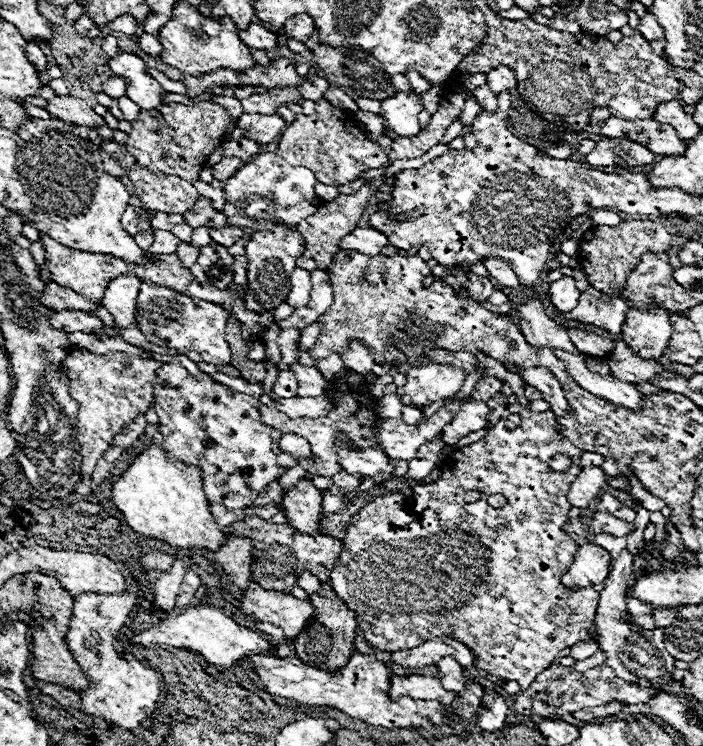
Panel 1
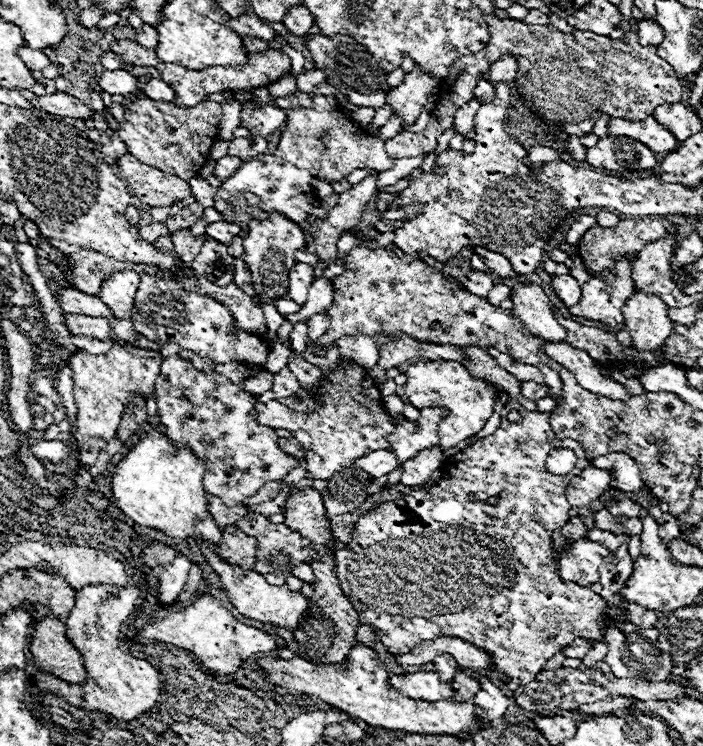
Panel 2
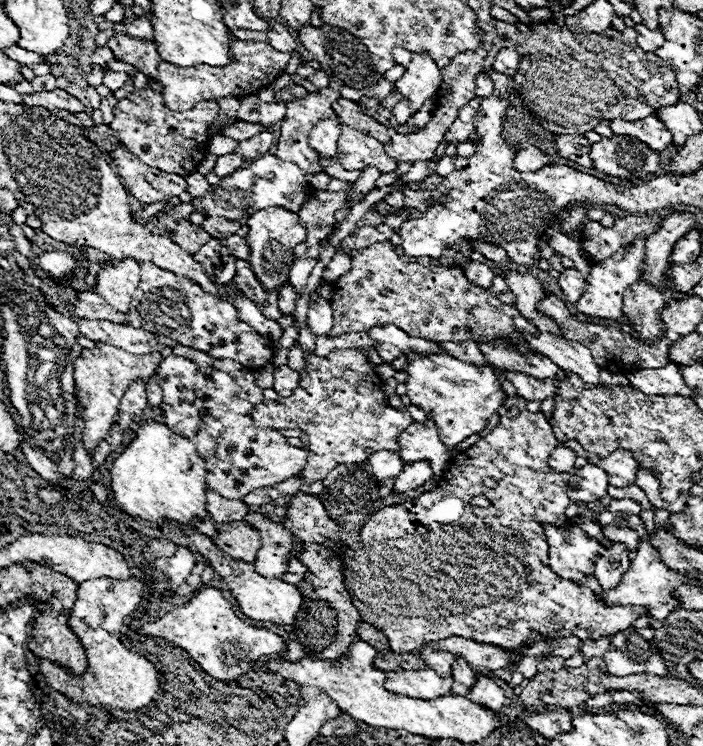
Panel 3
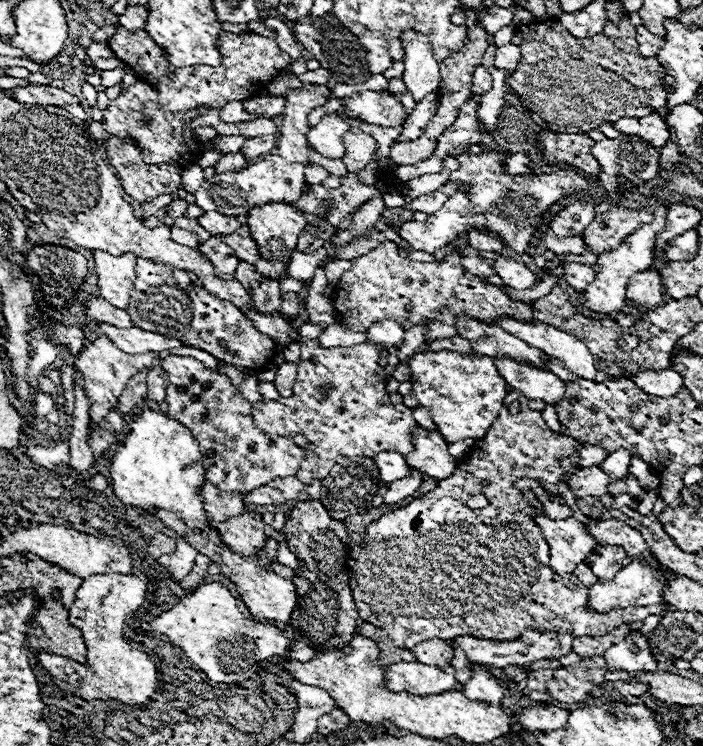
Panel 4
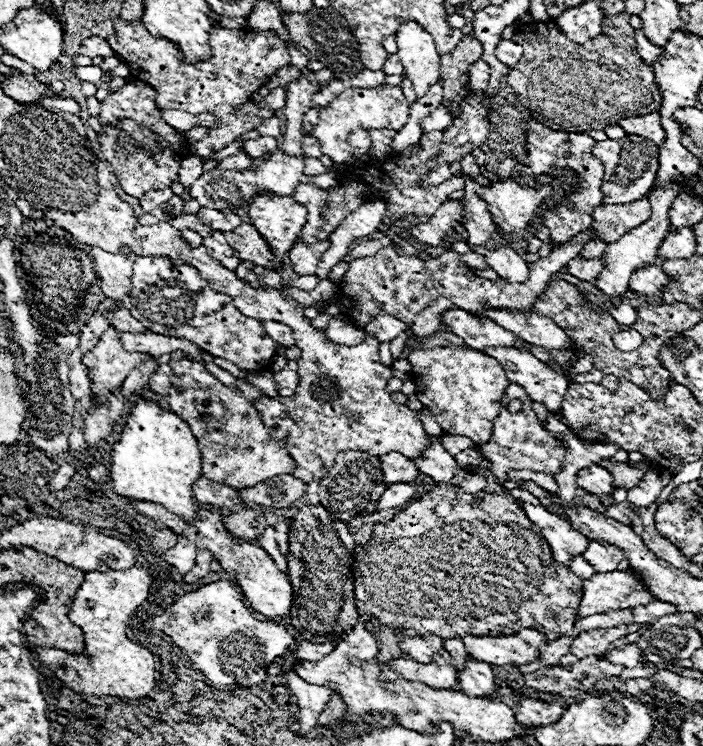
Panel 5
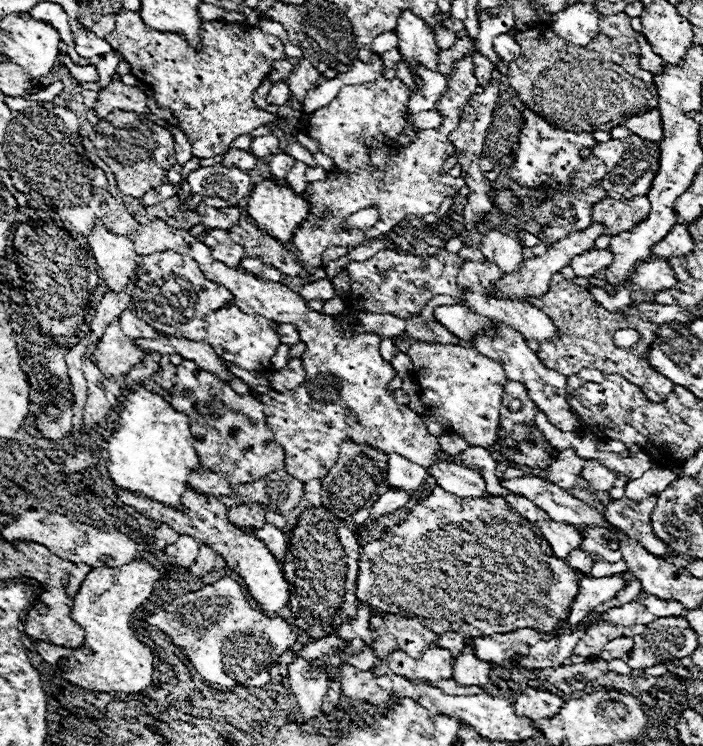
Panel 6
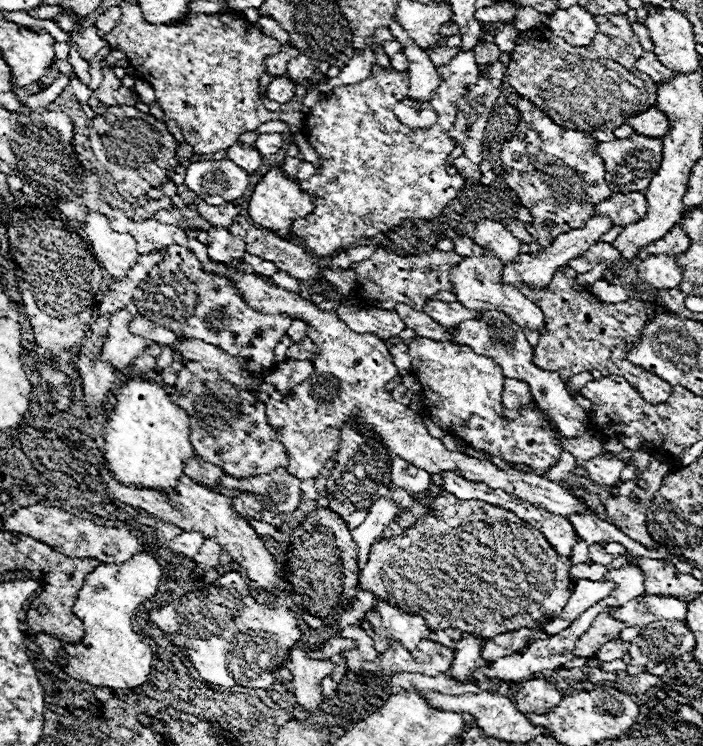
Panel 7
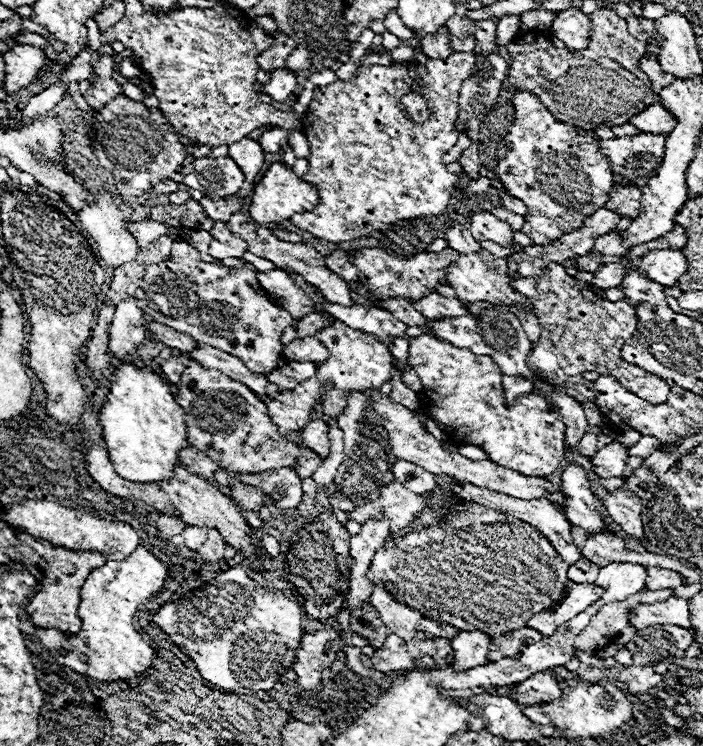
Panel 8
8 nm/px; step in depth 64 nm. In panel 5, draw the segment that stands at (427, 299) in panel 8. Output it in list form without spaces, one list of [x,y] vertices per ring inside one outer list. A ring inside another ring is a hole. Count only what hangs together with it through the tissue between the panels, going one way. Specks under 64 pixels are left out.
[[[444,310],[442,322],[450,328],[452,334],[460,336],[464,344],[472,350],[484,350],[486,346],[516,346],[516,348],[528,348],[526,342],[510,334],[508,330],[496,326],[496,322],[488,318],[480,318],[474,314],[468,314],[466,310]]]

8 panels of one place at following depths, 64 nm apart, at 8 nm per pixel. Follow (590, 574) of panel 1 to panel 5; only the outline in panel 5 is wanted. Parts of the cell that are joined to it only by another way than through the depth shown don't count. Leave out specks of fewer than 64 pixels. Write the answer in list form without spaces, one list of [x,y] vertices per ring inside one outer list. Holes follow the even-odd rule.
[[[516,500],[516,504],[520,504],[520,508],[528,516],[528,520],[532,520],[538,528],[542,528],[542,536],[550,544],[552,558],[558,564],[568,566],[574,556],[578,556],[586,550],[588,538],[584,534],[580,534],[578,530],[574,530],[566,520],[556,518],[550,512],[546,512],[542,506],[534,506],[524,500]]]

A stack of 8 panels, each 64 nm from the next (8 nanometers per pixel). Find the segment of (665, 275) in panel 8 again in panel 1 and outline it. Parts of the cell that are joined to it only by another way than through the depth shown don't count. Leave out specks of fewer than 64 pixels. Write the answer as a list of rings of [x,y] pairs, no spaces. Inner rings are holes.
[[[652,304],[650,310],[628,308],[622,334],[636,356],[658,360],[672,334],[670,312],[656,304]]]

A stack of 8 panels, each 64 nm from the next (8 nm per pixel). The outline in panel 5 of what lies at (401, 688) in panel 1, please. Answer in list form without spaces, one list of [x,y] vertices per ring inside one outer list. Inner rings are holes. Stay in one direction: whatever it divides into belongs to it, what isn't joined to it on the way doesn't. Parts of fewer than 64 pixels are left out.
[[[446,650],[432,656],[430,664],[420,664],[410,658],[394,658],[388,662],[388,668],[400,674],[404,680],[422,682],[430,688],[450,688],[456,680],[456,668],[452,666],[452,658]]]

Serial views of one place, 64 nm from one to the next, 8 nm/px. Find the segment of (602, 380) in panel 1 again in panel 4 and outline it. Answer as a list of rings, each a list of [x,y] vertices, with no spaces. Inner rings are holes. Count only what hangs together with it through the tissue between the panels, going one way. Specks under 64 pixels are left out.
[[[498,318],[496,320],[500,328],[514,334],[516,338],[524,340],[526,344],[542,350],[548,356],[554,356],[564,362],[564,366],[586,380],[594,380],[596,366],[590,350],[574,336],[558,330],[556,326],[550,326],[546,322],[534,320],[530,324],[514,320],[514,318]]]

